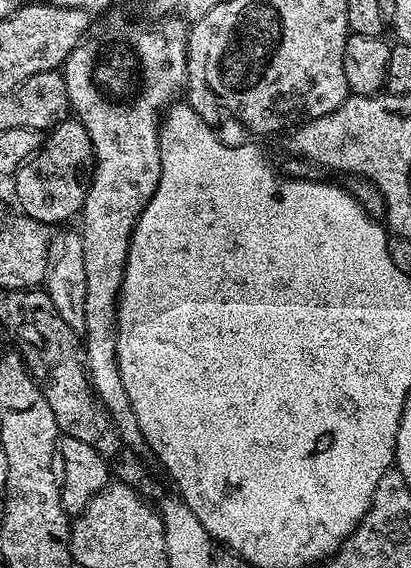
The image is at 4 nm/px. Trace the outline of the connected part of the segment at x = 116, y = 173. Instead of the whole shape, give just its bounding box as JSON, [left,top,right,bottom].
[62,18,189,458]

